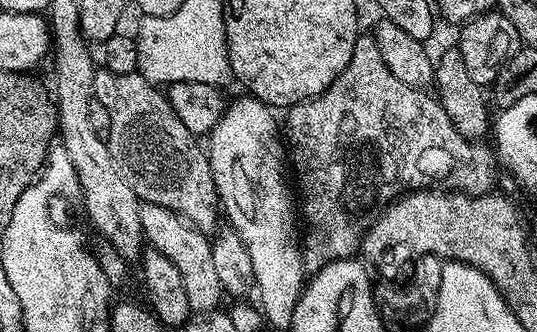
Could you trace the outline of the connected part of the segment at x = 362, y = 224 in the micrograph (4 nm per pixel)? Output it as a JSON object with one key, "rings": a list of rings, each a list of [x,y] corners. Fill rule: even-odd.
{"rings":[[[363,32],[360,33],[359,39],[353,44],[353,56],[349,56],[349,64],[345,68],[345,72],[341,72],[341,76],[337,76],[337,80],[333,80],[333,84],[329,84],[329,88],[325,88],[325,92],[321,92],[304,102],[298,102],[296,106],[292,106],[286,111],[285,142],[289,147],[289,162],[290,165],[291,162],[295,165],[295,170],[299,173],[299,190],[303,193],[303,202],[301,198],[301,222],[305,229],[301,234],[301,245],[303,247],[304,271],[323,270],[331,262],[347,260],[358,255],[363,245],[363,237],[367,234],[367,229],[374,224],[381,211],[390,206],[396,196],[402,195],[404,192],[431,188],[436,184],[446,183],[448,187],[454,188],[460,194],[474,196],[476,194],[492,193],[494,186],[491,185],[495,182],[495,162],[497,166],[497,158],[492,147],[482,141],[461,136],[461,132],[457,132],[453,120],[449,120],[449,116],[439,102],[438,97],[431,95],[430,98],[427,93],[426,89],[401,84],[401,80],[397,80],[397,76],[393,76],[393,72],[389,72],[385,60],[381,60],[381,52],[377,49],[375,37],[370,33]]]}

